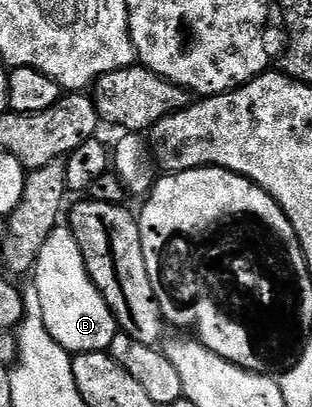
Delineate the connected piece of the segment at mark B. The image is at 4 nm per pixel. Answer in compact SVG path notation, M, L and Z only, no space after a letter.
M60 224L53 232L49 232L49 240L45 240L45 245L41 247L41 252L35 261L34 278L35 294L39 297L37 312L43 318L49 336L53 336L57 344L64 346L72 355L110 351L113 336L117 332L115 317L111 315L106 300L93 284L93 280L87 275L87 265L81 256L81 248L77 244L70 225Z

